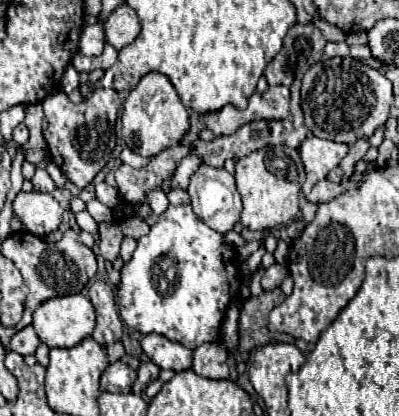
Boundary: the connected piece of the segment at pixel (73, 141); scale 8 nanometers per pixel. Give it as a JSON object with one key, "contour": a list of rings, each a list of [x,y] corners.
{"contour":[[[113,89],[93,91],[93,95],[87,101],[77,105],[71,103],[61,91],[43,99],[45,119],[49,123],[43,133],[49,145],[51,159],[77,189],[85,189],[93,181],[99,169],[105,167],[109,153],[115,149],[115,121],[119,107],[121,101],[117,97],[117,91]]]}

